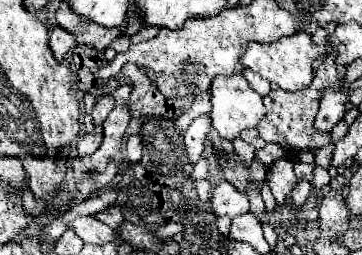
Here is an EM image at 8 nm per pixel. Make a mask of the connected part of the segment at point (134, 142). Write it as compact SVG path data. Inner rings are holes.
M129 136L127 138L127 158L137 164L137 160L141 160L141 152L143 152L143 146L141 146L141 138L139 136Z

